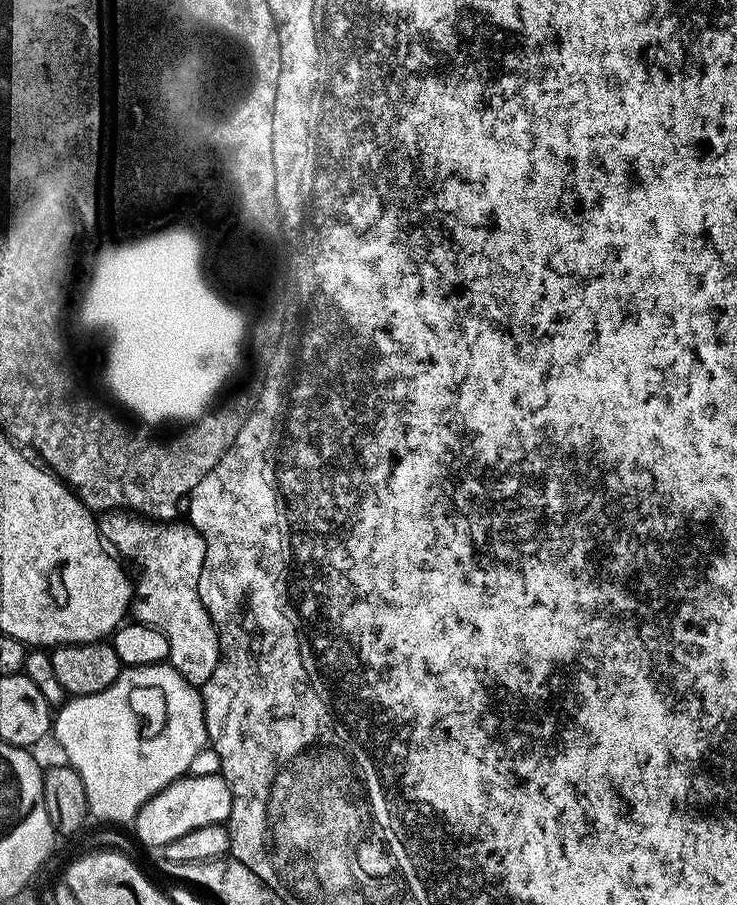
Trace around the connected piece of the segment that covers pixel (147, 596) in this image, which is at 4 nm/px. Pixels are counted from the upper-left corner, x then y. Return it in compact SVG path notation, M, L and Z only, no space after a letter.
M113 510L101 515L98 523L100 526L100 537L104 540L105 545L107 545L121 561L127 562L129 565L132 563L133 566L136 567L136 576L134 572L134 595L130 605L131 619L137 624L148 624L152 628L157 628L157 630L164 635L168 643L168 660L172 667L178 670L178 674L182 674L182 678L188 684L193 686L204 685L204 683L212 677L220 661L220 635L216 633L216 623L210 618L210 614L198 594L198 582L200 581L202 570L204 569L204 540L201 538L200 533L187 523L184 523L184 525L180 524L181 522L153 522L151 519L137 518L135 515L127 514L122 510Z

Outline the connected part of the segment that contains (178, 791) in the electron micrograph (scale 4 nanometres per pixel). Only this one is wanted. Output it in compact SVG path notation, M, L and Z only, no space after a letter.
M185 774L172 784L167 784L138 810L134 827L137 838L146 847L162 850L167 844L174 842L174 838L182 838L182 834L190 834L190 830L198 830L198 826L224 824L227 821L232 813L232 791L223 775L192 775Z

